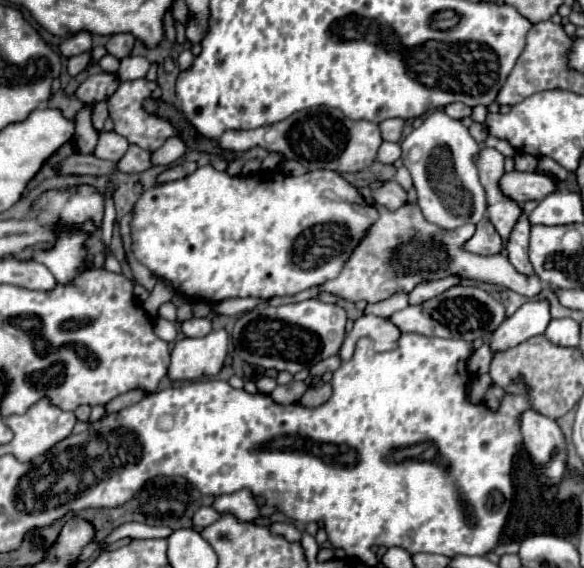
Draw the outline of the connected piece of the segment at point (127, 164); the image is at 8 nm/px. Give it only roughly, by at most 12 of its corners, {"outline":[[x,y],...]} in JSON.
{"outline":[[130,145],[117,163],[122,173],[142,173],[152,167],[152,153]]}

